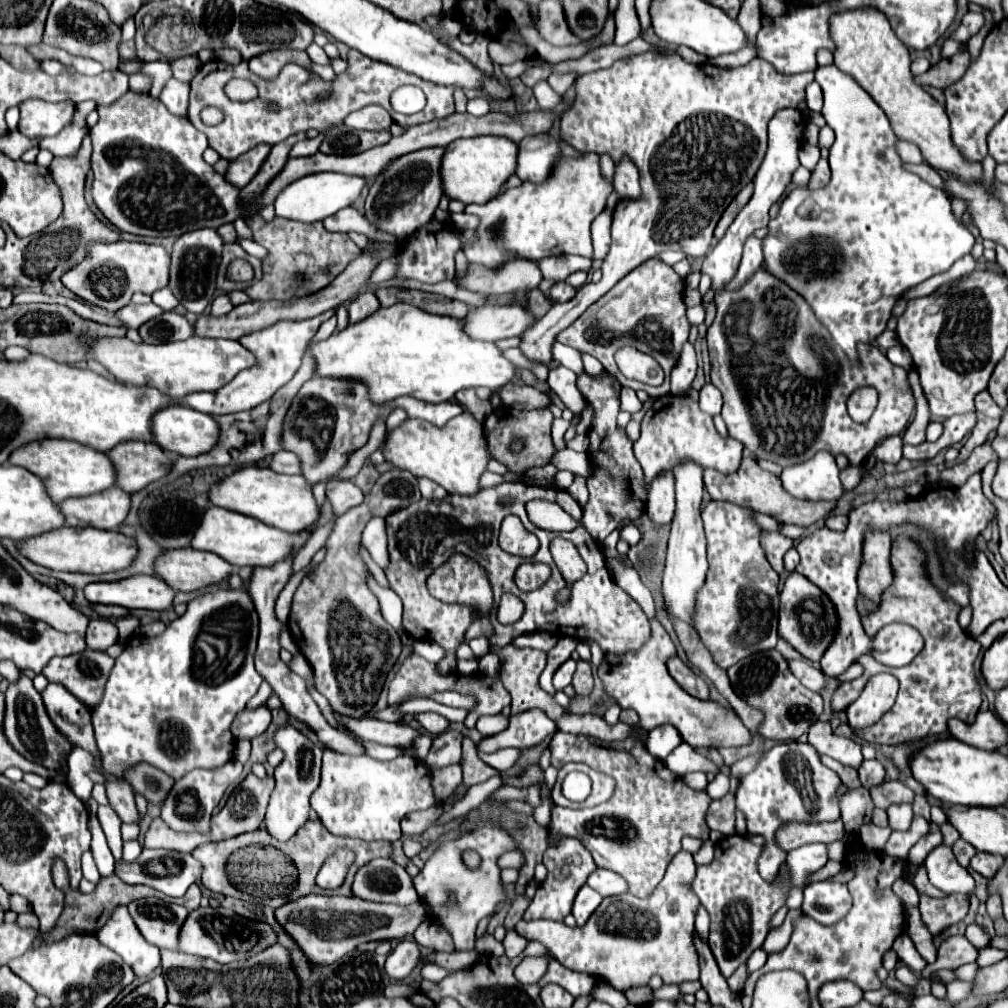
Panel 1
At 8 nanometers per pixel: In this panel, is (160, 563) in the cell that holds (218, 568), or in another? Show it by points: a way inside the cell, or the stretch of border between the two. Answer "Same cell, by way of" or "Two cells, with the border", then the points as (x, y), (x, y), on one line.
Same cell, by way of (161, 564)

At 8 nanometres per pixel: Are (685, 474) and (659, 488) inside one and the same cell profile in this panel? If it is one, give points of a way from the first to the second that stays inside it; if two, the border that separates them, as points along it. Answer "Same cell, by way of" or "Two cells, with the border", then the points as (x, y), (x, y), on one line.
Two cells, with the border (671, 524), (672, 519), (674, 518), (676, 506), (675, 475), (673, 471)

